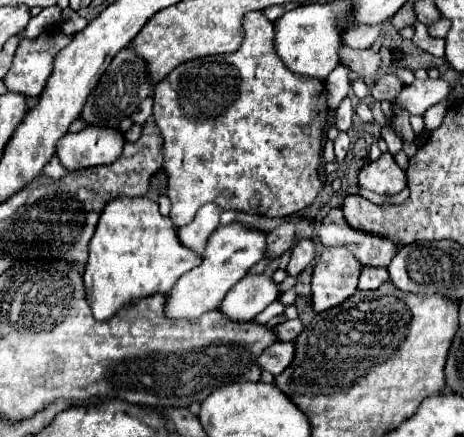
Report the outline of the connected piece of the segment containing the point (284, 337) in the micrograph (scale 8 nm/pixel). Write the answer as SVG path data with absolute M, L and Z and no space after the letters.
M292 319L292 321L284 321L284 323L278 323L274 327L274 333L276 333L276 339L278 341L294 341L294 337L298 337L298 333L302 331L302 321L300 319Z

